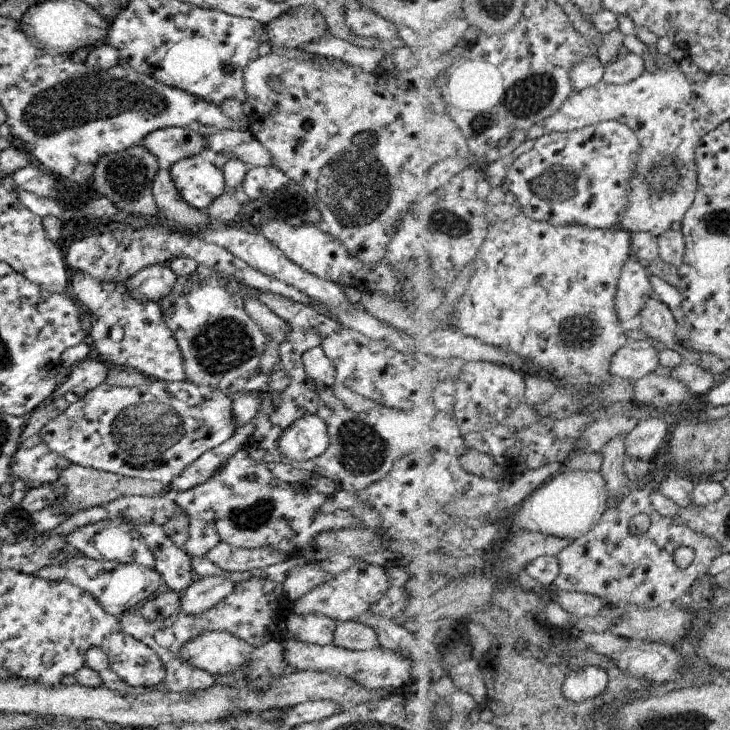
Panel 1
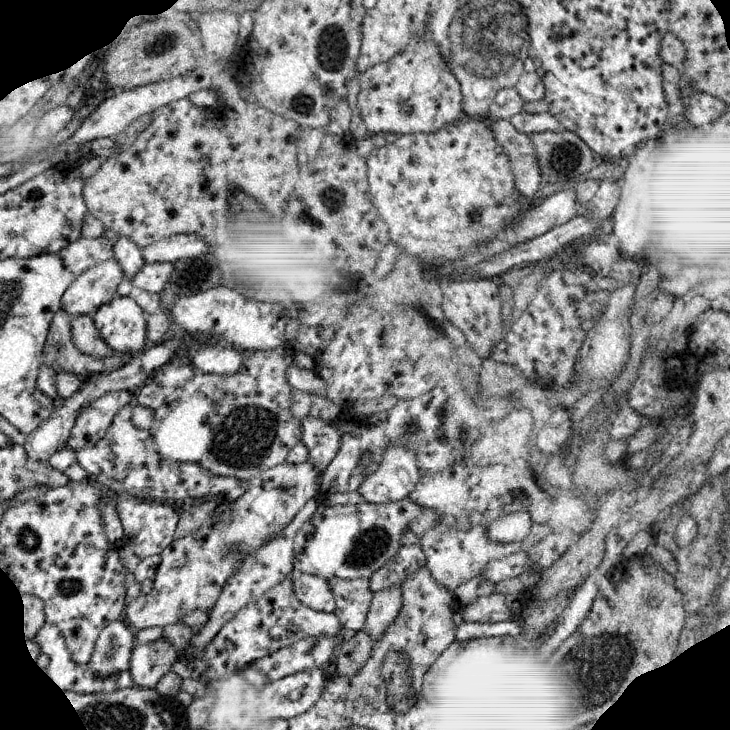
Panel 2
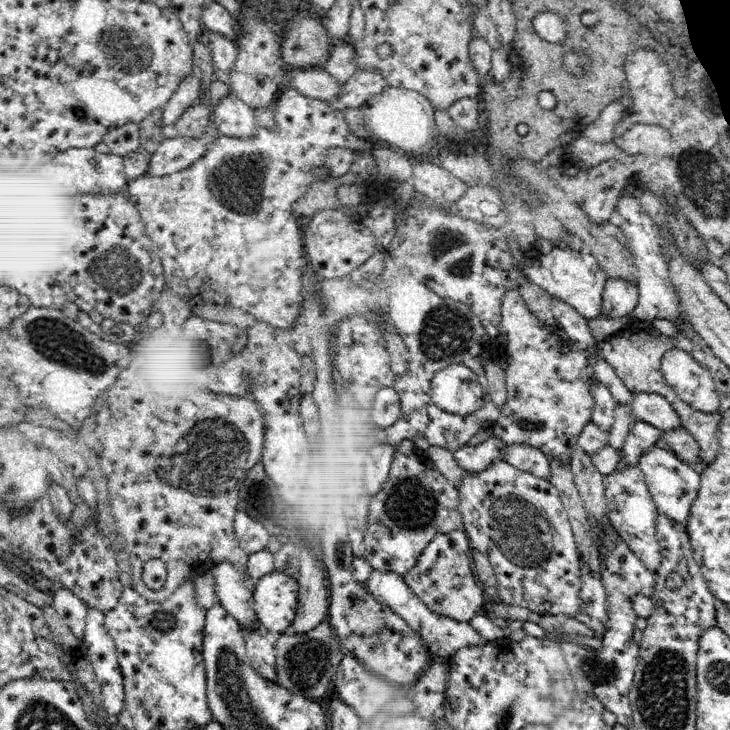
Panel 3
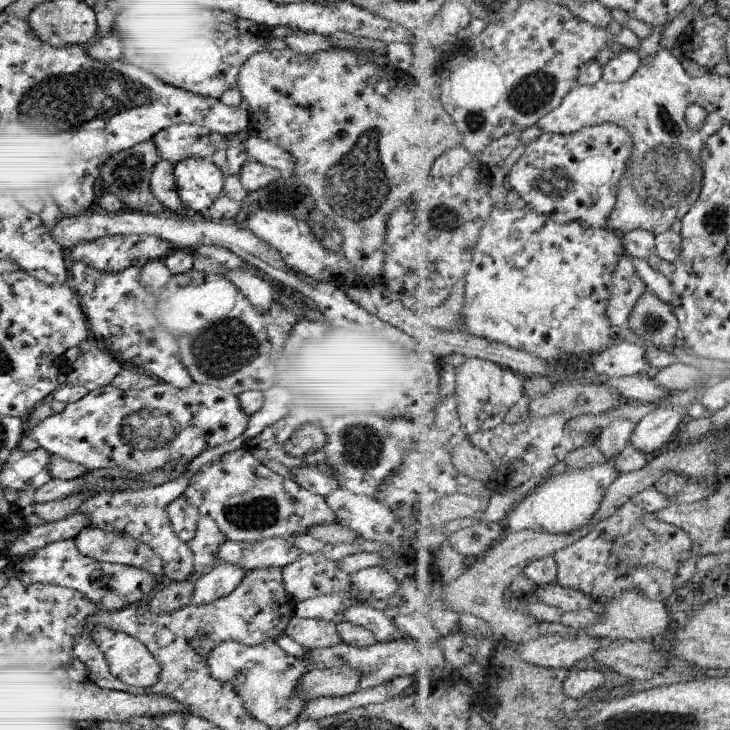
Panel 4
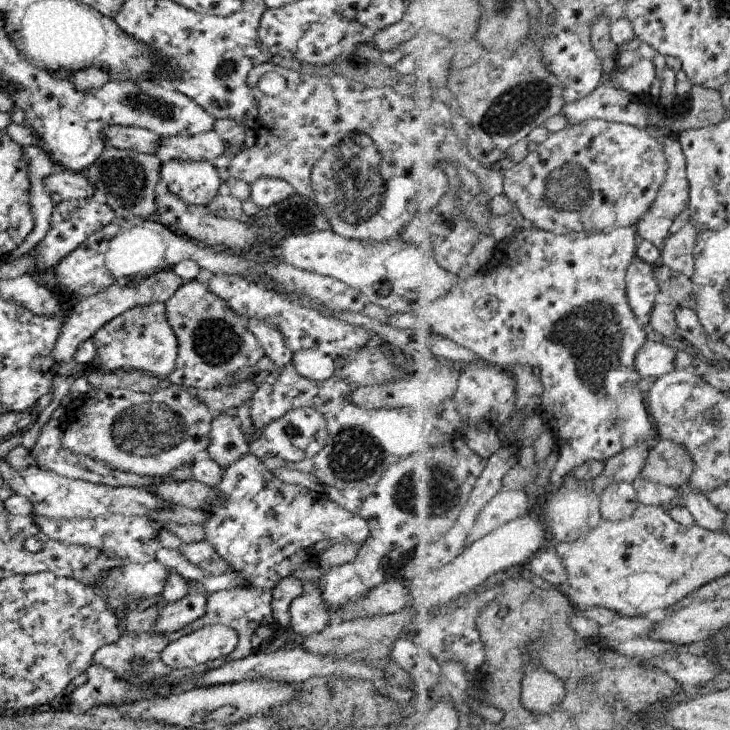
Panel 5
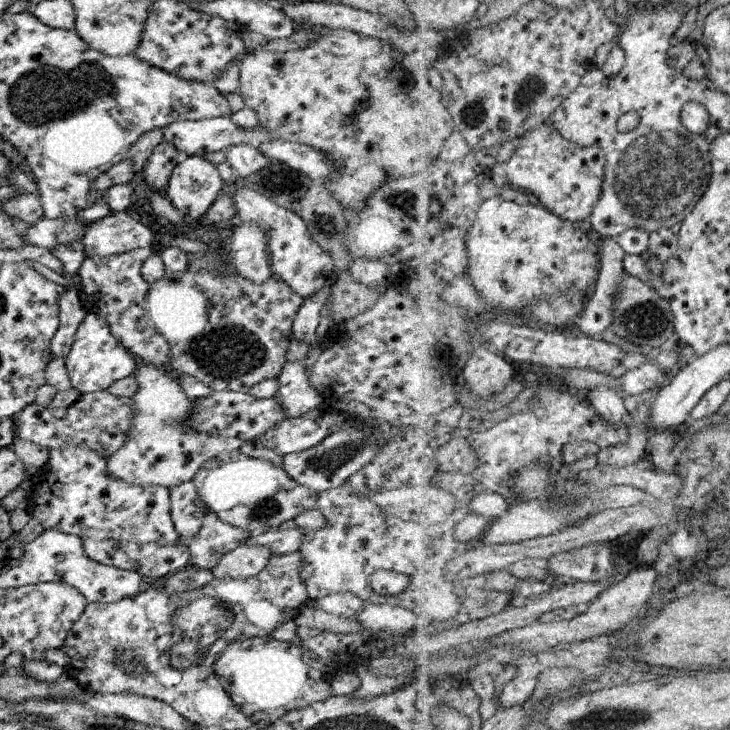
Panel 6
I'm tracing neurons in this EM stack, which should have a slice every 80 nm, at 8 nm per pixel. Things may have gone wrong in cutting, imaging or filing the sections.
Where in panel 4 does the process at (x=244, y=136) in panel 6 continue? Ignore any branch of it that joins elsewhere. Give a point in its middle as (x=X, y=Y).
(x=174, y=143)

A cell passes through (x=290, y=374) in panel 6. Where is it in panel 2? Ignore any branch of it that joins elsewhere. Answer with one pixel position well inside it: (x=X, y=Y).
(x=321, y=438)

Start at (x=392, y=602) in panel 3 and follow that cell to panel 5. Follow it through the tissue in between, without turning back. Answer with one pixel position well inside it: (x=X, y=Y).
(x=88, y=315)

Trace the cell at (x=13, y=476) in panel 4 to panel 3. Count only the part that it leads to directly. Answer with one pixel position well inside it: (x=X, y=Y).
(x=594, y=615)

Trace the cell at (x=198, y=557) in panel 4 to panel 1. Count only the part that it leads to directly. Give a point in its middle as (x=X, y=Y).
(x=201, y=536)

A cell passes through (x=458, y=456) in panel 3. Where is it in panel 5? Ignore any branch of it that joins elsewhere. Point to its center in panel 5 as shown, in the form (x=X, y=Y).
(x=225, y=444)

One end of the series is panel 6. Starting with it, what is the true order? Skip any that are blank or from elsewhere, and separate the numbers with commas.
6, 2, 4, 1, 3, 5

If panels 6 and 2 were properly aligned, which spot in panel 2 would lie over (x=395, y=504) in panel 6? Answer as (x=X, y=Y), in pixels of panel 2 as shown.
(x=473, y=458)

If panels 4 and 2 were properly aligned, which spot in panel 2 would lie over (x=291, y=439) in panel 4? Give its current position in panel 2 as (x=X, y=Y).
(x=351, y=469)

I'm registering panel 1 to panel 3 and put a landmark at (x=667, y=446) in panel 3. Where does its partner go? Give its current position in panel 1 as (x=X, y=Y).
(x=157, y=598)

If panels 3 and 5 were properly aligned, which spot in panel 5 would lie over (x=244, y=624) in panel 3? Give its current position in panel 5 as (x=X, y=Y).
(x=188, y=141)

